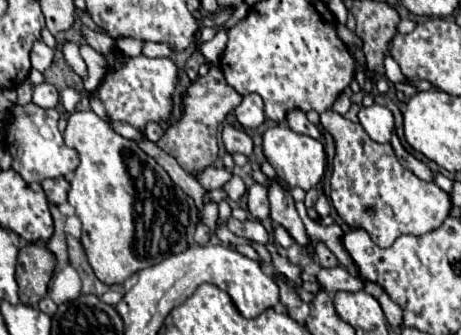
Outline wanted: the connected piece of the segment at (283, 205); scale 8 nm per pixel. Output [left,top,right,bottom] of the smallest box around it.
[269,182,311,248]

